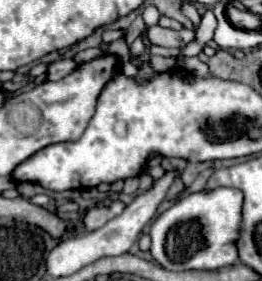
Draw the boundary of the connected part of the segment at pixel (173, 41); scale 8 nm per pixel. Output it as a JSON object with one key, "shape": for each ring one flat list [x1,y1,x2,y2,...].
{"shape":[[153,25,147,29,147,39,153,43,153,45,159,45,159,47,185,47,189,41,193,41,195,33,191,29,181,29,181,31,173,31,173,29,167,29,167,27,161,27,161,25]]}

